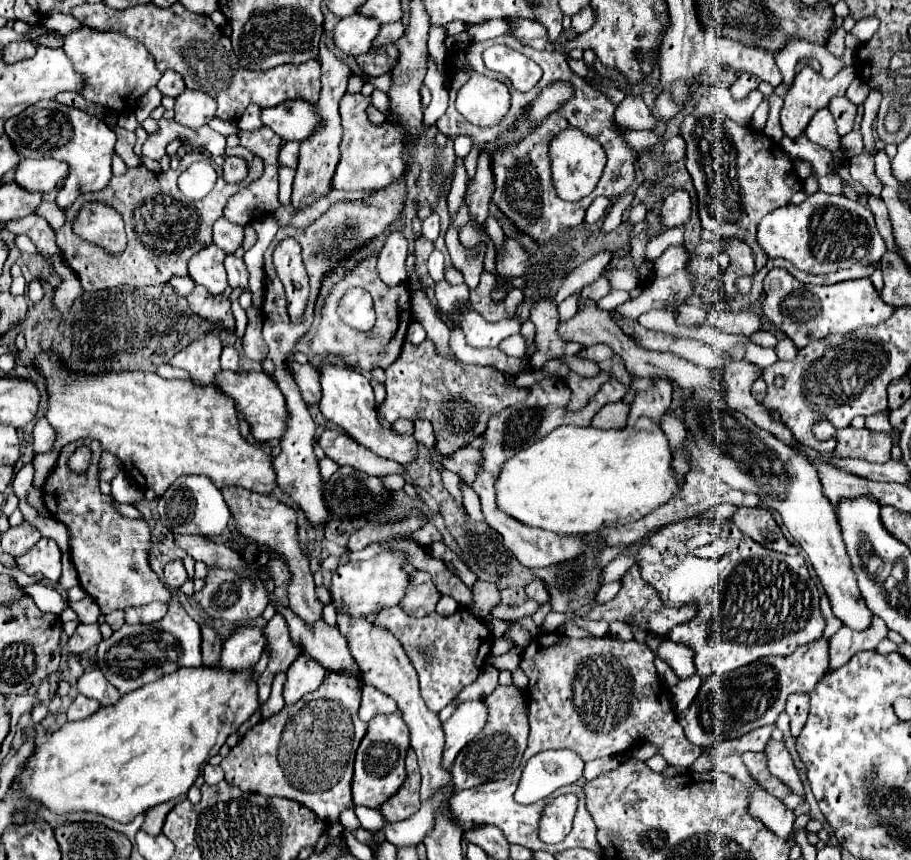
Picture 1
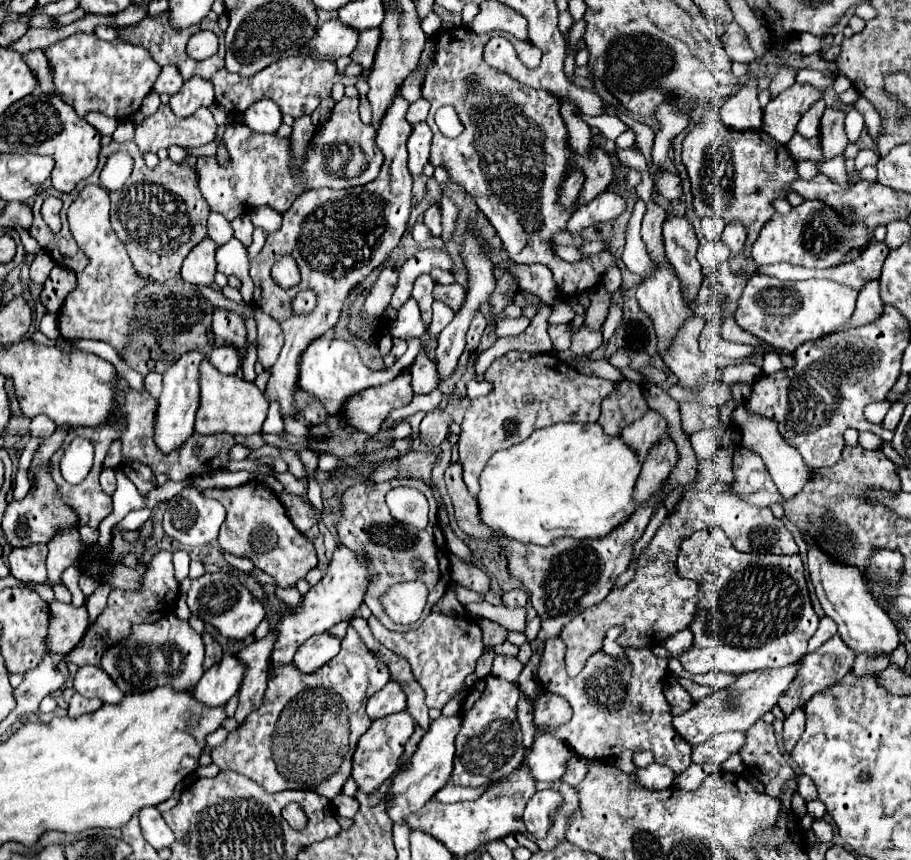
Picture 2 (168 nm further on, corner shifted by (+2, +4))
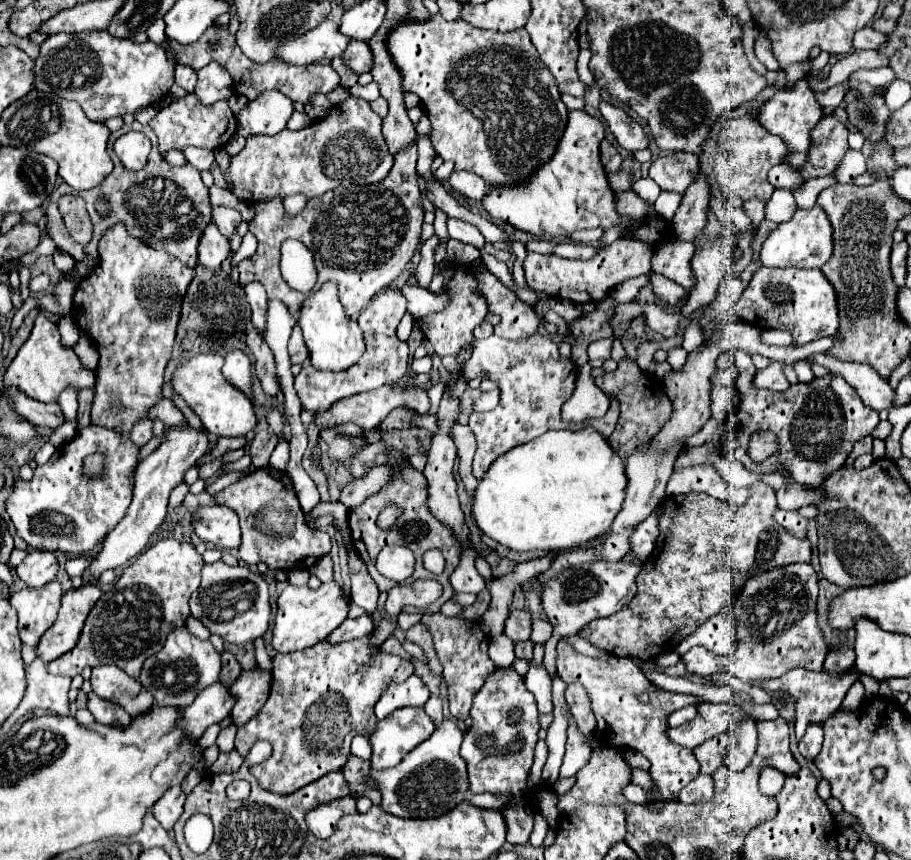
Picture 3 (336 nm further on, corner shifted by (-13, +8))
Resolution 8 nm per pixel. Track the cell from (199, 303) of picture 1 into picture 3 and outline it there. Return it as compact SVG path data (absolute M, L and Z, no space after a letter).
M248 322L248 332L246 332L246 344L250 346L254 360L256 360L256 376L262 382L262 388L268 396L276 396L280 392L280 384L276 380L276 364L274 364L274 354L264 342L264 338L256 332L252 322Z

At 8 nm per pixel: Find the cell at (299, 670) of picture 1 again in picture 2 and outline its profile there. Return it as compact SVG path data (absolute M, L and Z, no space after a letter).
M315 634L305 640L295 652L295 664L303 674L313 674L325 662L329 662L339 652L341 640L327 634Z

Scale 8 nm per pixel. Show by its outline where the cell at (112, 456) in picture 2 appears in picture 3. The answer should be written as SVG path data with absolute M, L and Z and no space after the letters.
M140 420L140 422L136 422L134 428L132 428L132 432L130 432L132 442L138 444L138 446L144 446L152 436L154 436L154 434L152 434L152 422L150 422L150 420Z

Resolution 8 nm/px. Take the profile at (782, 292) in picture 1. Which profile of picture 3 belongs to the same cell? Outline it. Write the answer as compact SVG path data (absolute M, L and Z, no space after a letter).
M760 266L740 300L734 304L734 310L746 324L760 330L788 330L794 336L796 346L804 346L822 336L832 336L838 328L836 294L820 270L772 270Z

